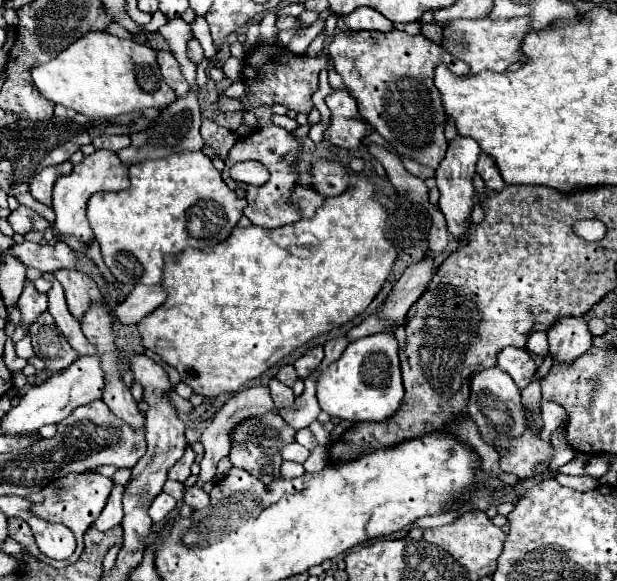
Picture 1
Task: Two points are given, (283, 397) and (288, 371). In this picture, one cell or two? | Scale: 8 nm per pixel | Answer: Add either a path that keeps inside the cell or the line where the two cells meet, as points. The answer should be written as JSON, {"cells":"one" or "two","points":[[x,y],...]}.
{"cells":"two","points":[[275,378],[278,381],[280,381],[280,383],[283,383],[284,385],[293,388]]}

